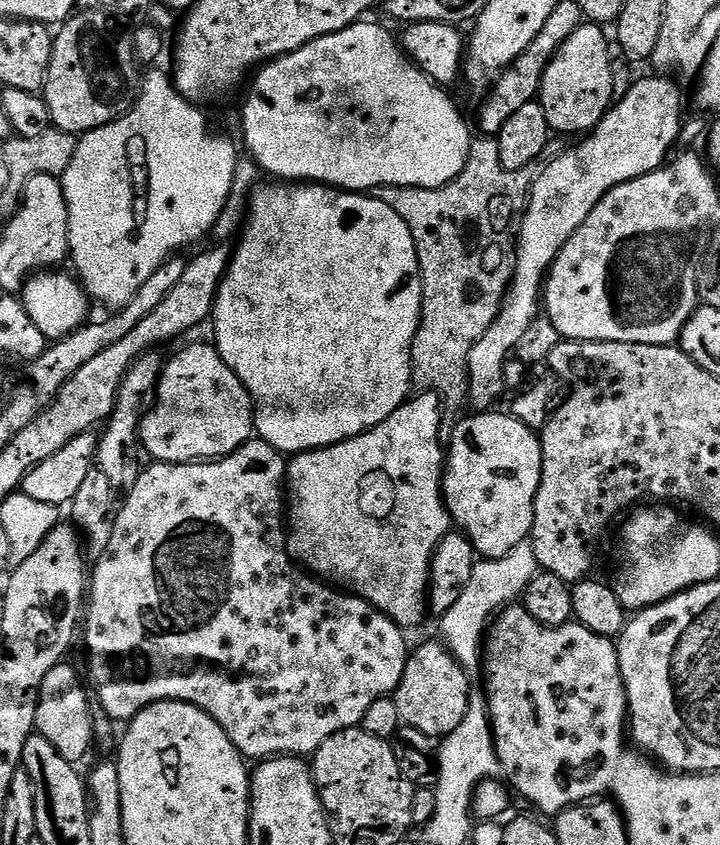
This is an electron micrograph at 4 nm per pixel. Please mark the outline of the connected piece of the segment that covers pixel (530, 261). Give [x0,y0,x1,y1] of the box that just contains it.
[467,74,682,413]

